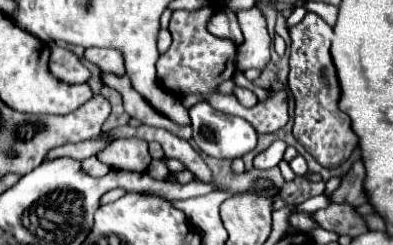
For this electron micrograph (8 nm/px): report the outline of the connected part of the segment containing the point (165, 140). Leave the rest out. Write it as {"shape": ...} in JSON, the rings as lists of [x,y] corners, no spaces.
{"shape":[[[138,126],[138,128],[114,128],[112,130],[112,136],[116,138],[128,138],[128,136],[136,136],[136,138],[142,138],[142,140],[156,140],[162,144],[164,148],[164,154],[168,158],[178,158],[180,162],[186,164],[186,168],[190,172],[194,172],[202,182],[210,184],[214,190],[224,190],[210,174],[210,168],[204,164],[204,160],[200,158],[200,154],[190,146],[190,142],[170,134],[168,130],[164,128],[154,128],[154,126]]]}

